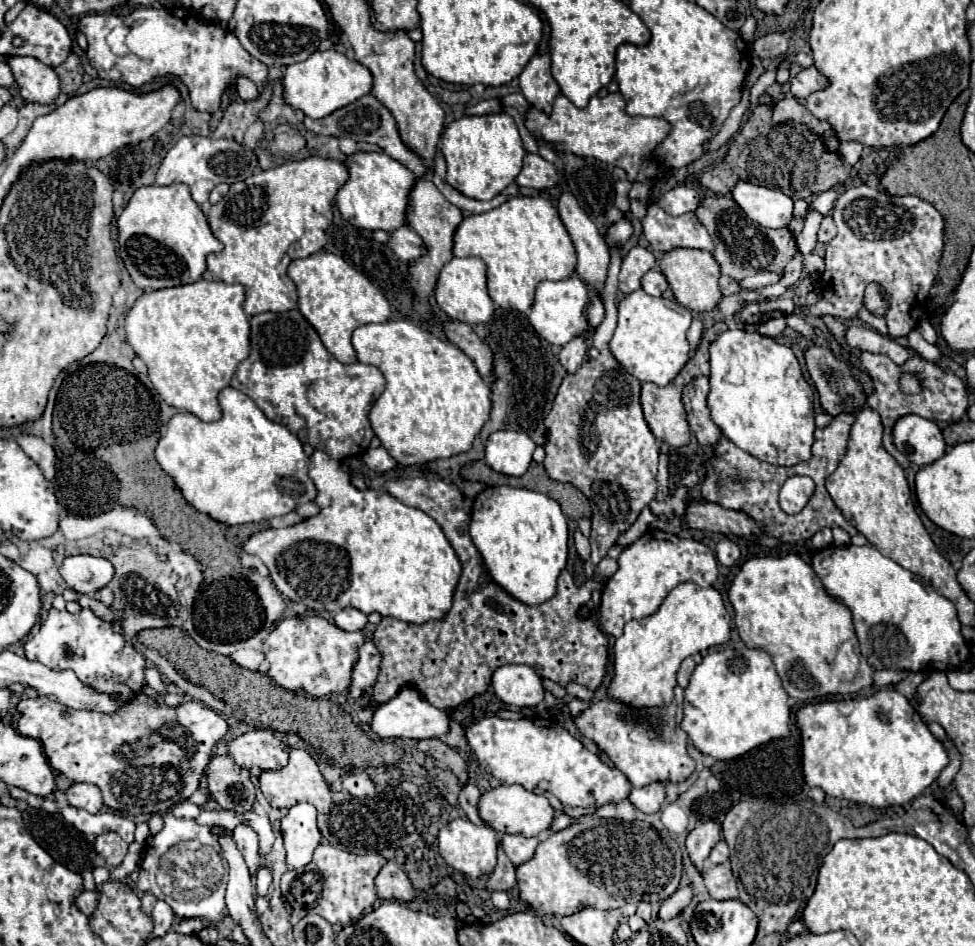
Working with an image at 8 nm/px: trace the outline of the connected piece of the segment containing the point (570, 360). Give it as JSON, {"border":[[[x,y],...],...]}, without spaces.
{"border":[[[585,331],[585,333],[573,337],[573,339],[561,349],[559,361],[561,361],[561,365],[563,365],[569,373],[577,371],[577,367],[587,359],[587,339],[589,339],[589,331]]]}

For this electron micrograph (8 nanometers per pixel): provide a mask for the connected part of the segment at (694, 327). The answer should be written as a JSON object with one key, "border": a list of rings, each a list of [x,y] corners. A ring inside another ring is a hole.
{"border":[[[693,319],[690,328],[687,331],[687,340],[689,342],[691,352],[694,352],[701,340],[704,331],[703,323],[698,319]]]}

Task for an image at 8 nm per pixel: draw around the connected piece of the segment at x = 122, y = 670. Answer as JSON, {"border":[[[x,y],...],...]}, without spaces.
{"border":[[[51,609],[27,637],[25,657],[55,671],[71,669],[83,683],[89,683],[89,687],[113,691],[125,695],[125,699],[133,699],[145,687],[145,657],[123,637],[121,625],[97,619],[91,609],[81,609],[77,615]]]}

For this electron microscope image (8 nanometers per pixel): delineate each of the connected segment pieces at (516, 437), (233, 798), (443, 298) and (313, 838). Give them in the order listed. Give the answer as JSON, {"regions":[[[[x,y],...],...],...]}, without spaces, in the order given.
{"regions":[[[[495,431],[485,443],[485,463],[503,475],[521,477],[531,465],[535,443],[519,431]]],[[[229,755],[213,757],[207,767],[207,785],[221,809],[235,813],[247,813],[253,809],[255,787],[249,779],[249,771],[237,767]]],[[[453,257],[441,269],[441,275],[439,275],[437,287],[435,287],[435,297],[437,297],[437,305],[451,319],[465,321],[471,325],[487,323],[493,313],[493,301],[487,293],[487,267],[485,267],[485,263],[477,257],[463,257],[463,259]]],[[[309,803],[293,805],[281,819],[281,833],[287,851],[287,867],[303,869],[321,841],[315,807]]]]}

